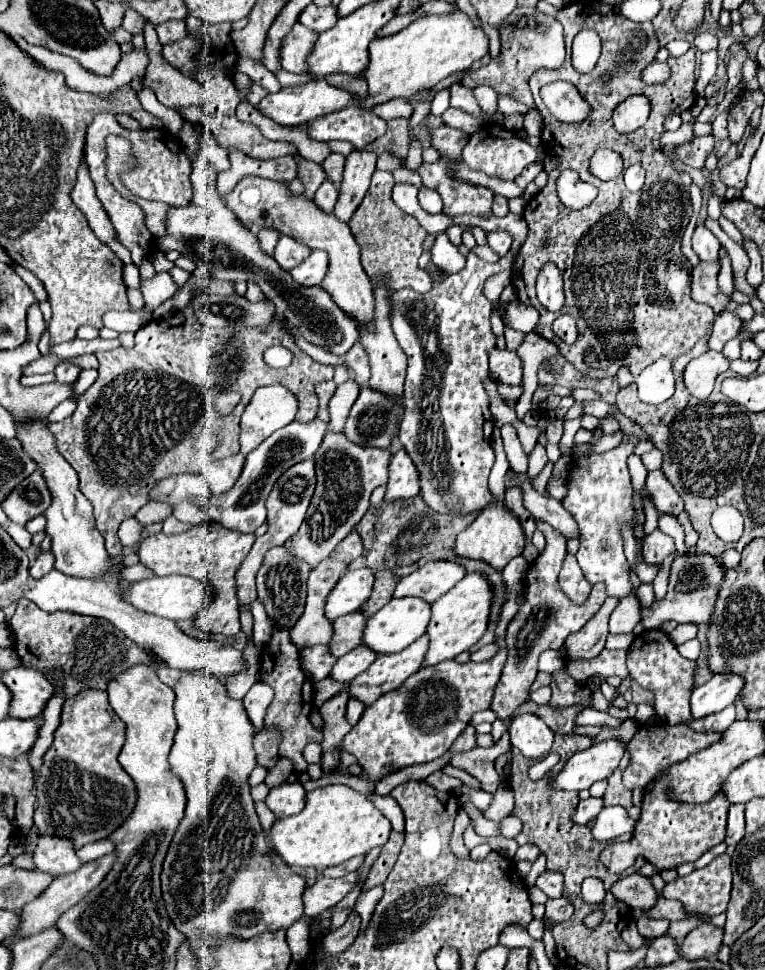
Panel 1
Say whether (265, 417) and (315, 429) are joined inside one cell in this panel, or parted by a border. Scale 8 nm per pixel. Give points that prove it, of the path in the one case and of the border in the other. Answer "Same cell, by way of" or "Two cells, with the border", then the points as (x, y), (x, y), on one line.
Two cells, with the border (246, 457), (248, 457), (252, 450), (255, 450), (264, 442), (268, 436), (287, 426), (295, 419)

